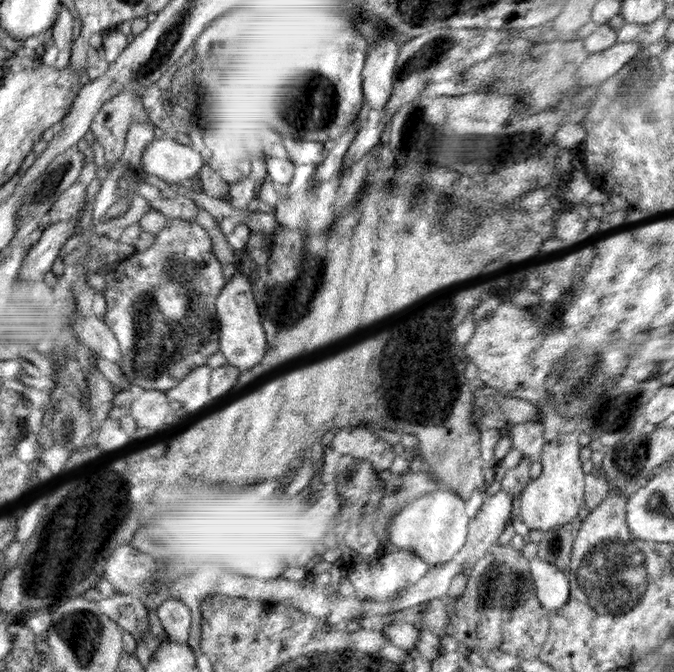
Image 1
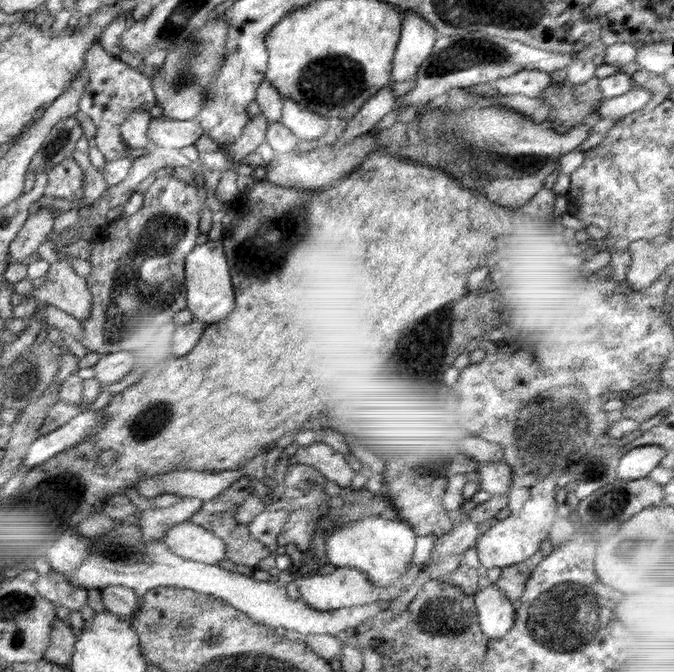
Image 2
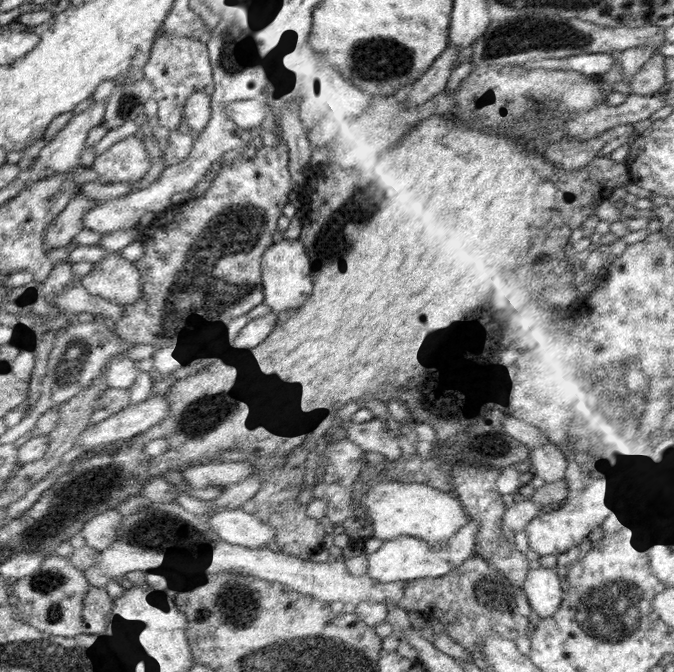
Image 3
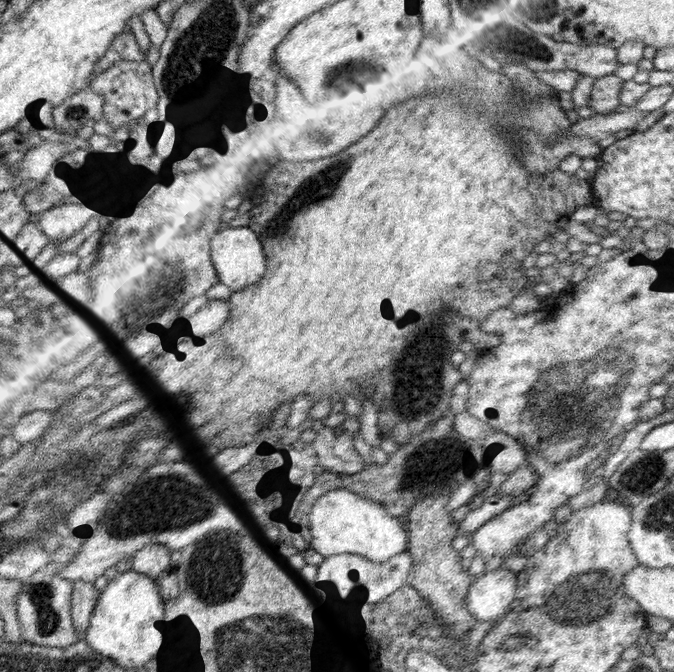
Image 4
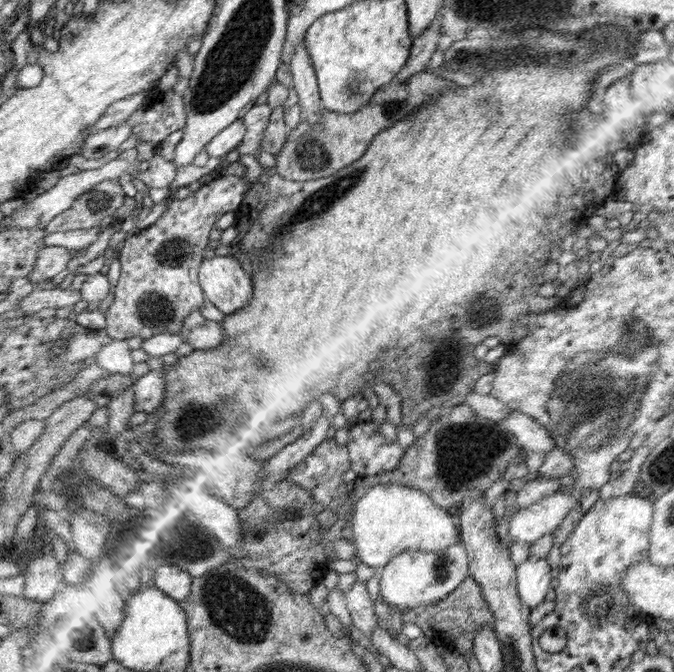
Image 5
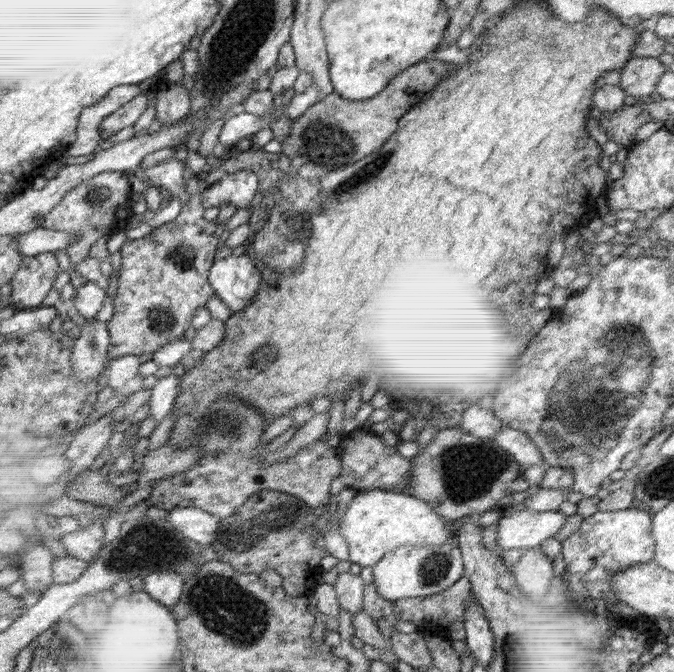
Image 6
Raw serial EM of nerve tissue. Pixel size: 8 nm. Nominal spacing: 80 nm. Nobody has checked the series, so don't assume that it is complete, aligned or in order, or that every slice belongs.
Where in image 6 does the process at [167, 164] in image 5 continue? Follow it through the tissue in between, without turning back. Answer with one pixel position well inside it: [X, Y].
[170, 174]

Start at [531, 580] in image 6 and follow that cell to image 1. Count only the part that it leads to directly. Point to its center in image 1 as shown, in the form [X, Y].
[551, 586]

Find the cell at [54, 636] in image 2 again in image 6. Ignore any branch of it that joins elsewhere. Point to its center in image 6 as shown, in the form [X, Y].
[91, 615]

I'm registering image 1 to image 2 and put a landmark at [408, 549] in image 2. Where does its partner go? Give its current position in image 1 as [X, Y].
[457, 516]

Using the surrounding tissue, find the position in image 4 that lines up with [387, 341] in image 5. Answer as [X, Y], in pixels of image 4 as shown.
[367, 338]

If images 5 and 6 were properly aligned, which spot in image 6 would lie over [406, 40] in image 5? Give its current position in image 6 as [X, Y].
[433, 28]

